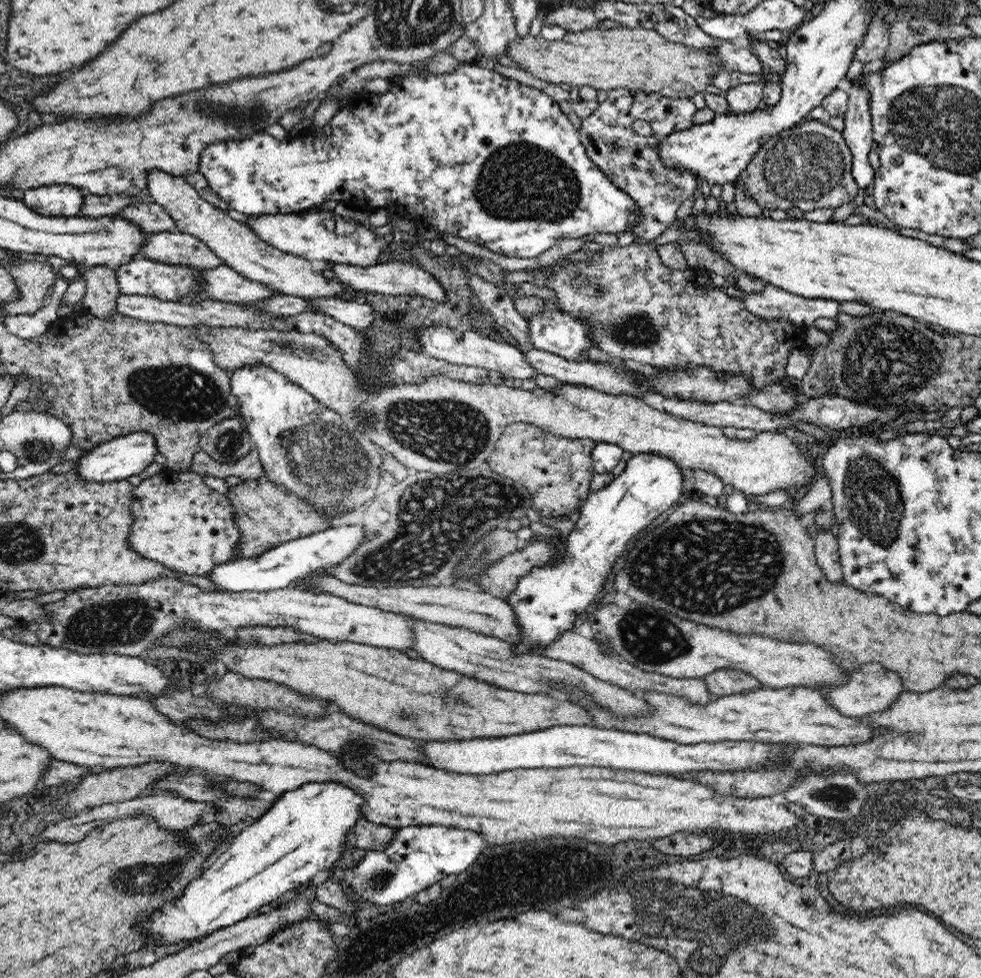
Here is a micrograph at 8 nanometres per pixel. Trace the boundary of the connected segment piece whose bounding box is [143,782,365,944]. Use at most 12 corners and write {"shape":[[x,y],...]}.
{"shape":[[280,794],[143,924],[178,944],[276,905],[348,849],[364,797]]}

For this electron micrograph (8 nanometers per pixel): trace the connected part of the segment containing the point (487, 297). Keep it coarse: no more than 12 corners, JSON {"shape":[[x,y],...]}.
{"shape":[[470,277],[475,302],[510,332],[525,355],[536,349],[528,321],[518,314],[505,289]]}

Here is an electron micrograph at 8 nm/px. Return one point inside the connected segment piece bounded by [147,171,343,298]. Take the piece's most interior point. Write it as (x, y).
(238, 247)

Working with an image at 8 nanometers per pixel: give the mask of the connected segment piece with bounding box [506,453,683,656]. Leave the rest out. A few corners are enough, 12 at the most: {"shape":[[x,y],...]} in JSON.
{"shape":[[634,454],[564,548],[509,593],[542,655],[605,594],[616,561],[683,496],[682,471]]}

